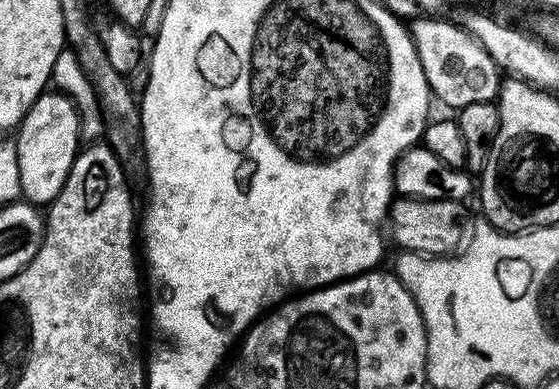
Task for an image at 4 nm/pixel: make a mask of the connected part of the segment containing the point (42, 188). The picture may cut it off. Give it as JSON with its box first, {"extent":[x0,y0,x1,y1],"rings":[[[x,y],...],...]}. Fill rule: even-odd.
{"extent":[17,93,81,204],"rings":[[[54,93],[40,94],[39,99],[27,109],[27,115],[23,117],[17,130],[21,194],[32,204],[54,202],[73,168],[76,154],[81,149],[80,113],[66,93]]]}

